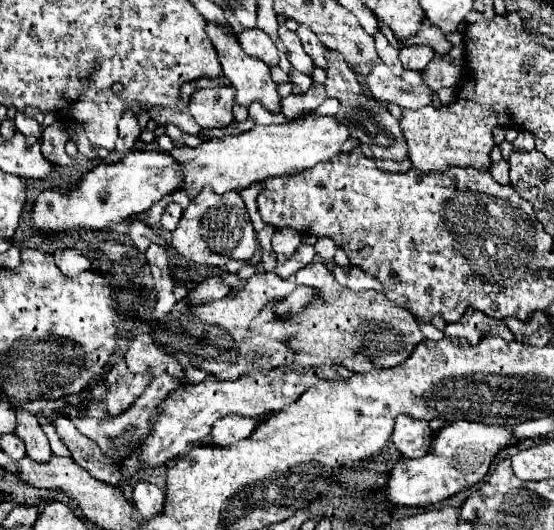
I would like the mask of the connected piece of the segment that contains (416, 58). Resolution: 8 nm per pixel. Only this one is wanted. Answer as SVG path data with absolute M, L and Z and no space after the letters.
M417 44L403 48L399 58L405 70L423 70L435 56L435 50L429 44Z

